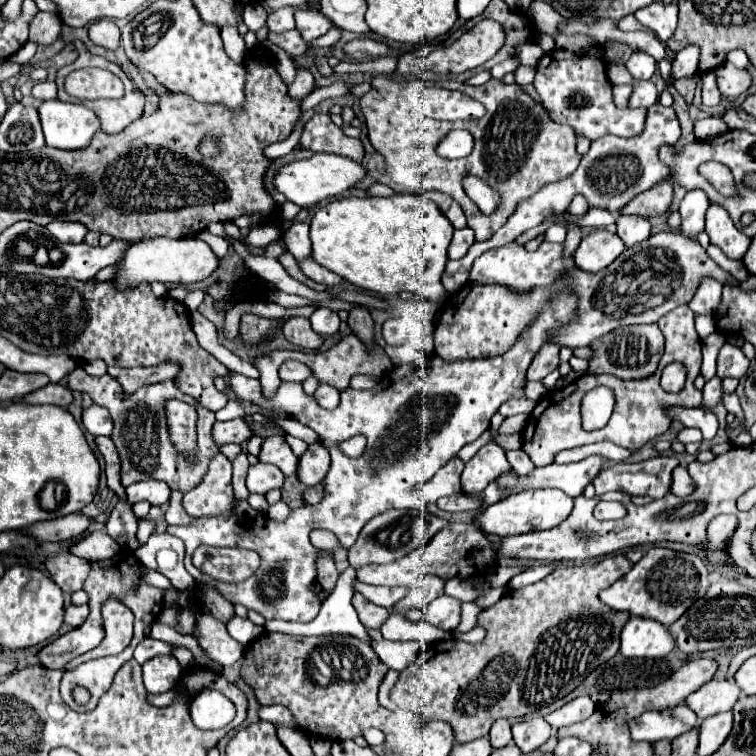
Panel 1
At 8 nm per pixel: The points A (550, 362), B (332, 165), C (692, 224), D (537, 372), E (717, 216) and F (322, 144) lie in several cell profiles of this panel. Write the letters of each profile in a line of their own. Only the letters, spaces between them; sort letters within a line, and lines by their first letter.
A D
B
C
E
F

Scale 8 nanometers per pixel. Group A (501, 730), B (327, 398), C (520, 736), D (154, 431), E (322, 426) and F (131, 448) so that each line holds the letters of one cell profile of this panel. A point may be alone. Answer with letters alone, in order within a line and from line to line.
A
B
C
D F
E

